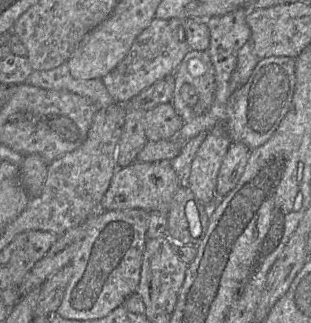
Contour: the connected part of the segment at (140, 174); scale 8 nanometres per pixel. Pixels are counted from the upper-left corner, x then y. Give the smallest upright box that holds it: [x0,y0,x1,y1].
[101,160,182,216]

